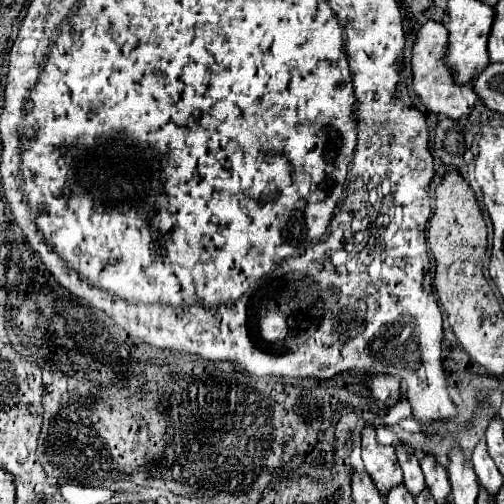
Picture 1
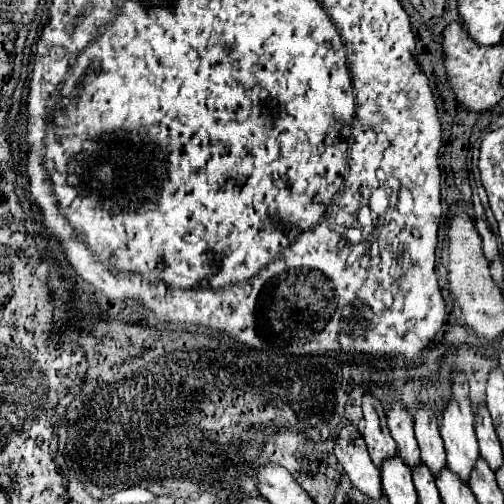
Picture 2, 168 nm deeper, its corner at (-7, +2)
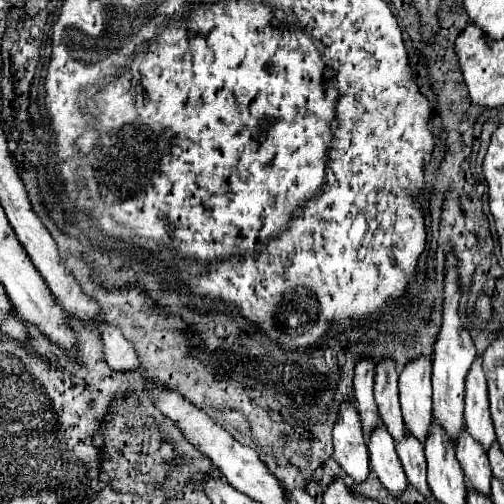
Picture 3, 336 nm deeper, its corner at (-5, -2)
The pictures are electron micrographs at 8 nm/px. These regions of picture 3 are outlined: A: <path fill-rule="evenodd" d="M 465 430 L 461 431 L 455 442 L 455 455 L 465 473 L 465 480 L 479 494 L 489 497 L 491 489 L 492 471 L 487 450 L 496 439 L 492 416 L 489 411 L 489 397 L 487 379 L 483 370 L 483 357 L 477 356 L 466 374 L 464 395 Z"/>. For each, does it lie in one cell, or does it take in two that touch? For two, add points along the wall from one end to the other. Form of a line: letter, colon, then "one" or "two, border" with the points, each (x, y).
A: two, border (465, 430), (476, 439), (486, 450)

